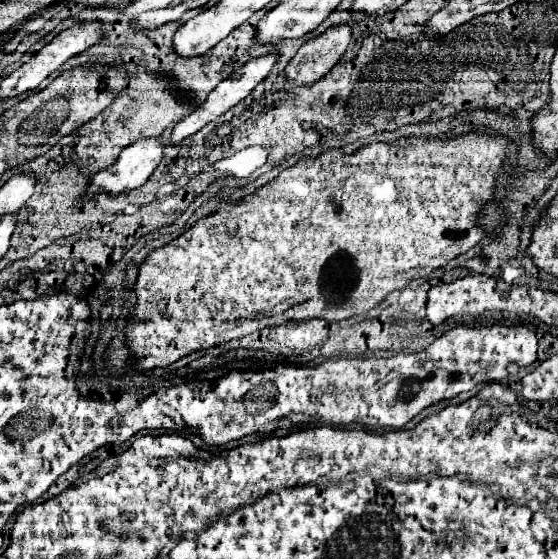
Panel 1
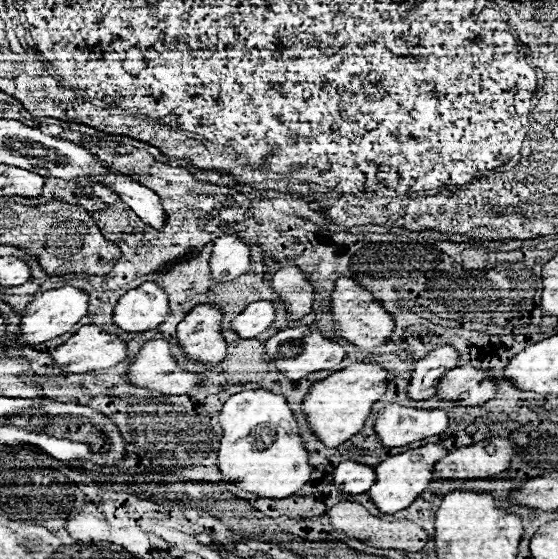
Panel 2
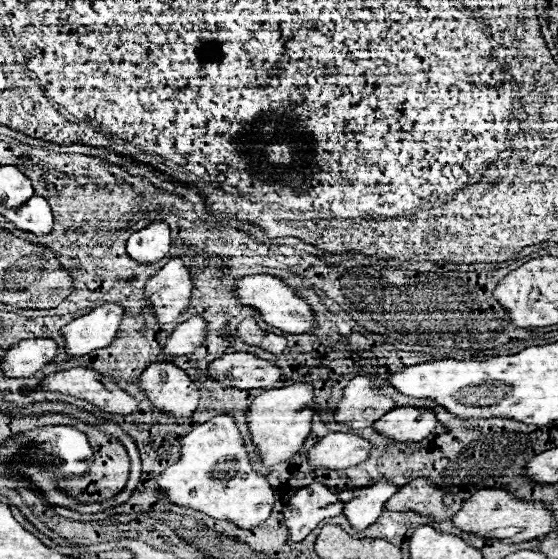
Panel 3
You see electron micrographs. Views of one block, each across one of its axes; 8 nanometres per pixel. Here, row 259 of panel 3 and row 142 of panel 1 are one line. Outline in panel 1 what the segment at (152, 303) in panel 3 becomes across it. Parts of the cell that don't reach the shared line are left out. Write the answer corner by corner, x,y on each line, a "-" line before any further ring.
274,50
274,52
270,52
270,54
266,54
266,56
258,56
258,58
252,58
252,60
248,60
244,66
240,66
238,70
234,70
226,80
222,80
210,94
208,94
208,98
192,112
192,114
188,114
184,120
180,120
176,126
174,126
174,130
172,130
172,140
170,140
170,144
180,144
186,136
192,136
194,132
198,132
202,126
206,126
208,122
212,122
212,120
216,120
220,114
224,114
226,110
230,110
234,104
238,104
240,100
244,100
268,74
270,74
270,70
276,66
276,62
278,62
278,50

